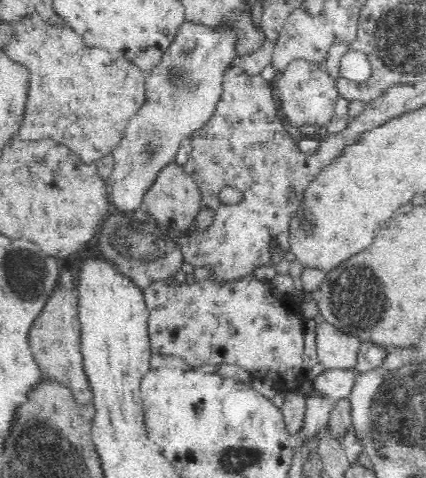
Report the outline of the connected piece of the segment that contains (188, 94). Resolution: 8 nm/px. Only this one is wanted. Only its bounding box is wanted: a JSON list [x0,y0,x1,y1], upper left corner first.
[107,22,236,211]

